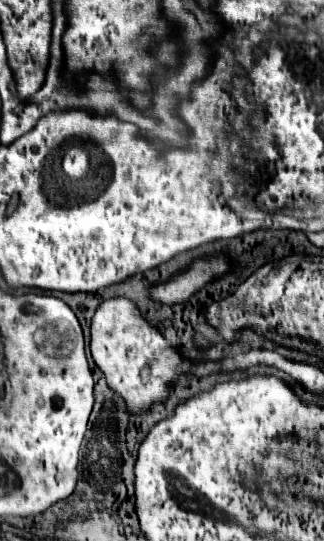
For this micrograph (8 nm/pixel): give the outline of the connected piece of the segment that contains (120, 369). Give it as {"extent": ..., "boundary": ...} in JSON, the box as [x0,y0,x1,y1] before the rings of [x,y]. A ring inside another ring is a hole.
{"extent":[90,296,192,412],"boundary":[[[126,296],[104,300],[98,306],[90,326],[90,350],[114,392],[120,392],[132,412],[142,412],[156,402],[164,402],[168,398],[168,384],[174,382],[174,368],[192,366],[190,360],[176,346],[170,346],[164,334],[142,316],[138,304]],[[142,362],[158,362],[158,368],[142,368]]]}

